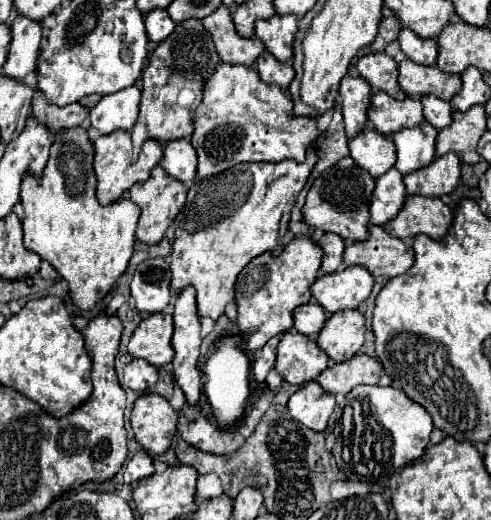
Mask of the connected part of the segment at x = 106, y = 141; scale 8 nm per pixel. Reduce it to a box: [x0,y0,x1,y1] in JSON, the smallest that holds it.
[94,133,162,205]

